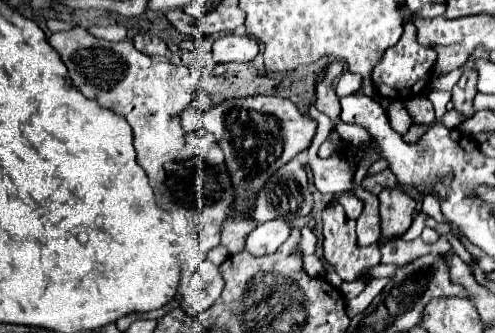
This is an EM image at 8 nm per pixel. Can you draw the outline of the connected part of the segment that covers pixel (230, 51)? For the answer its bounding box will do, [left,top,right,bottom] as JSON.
[213,34,259,62]

